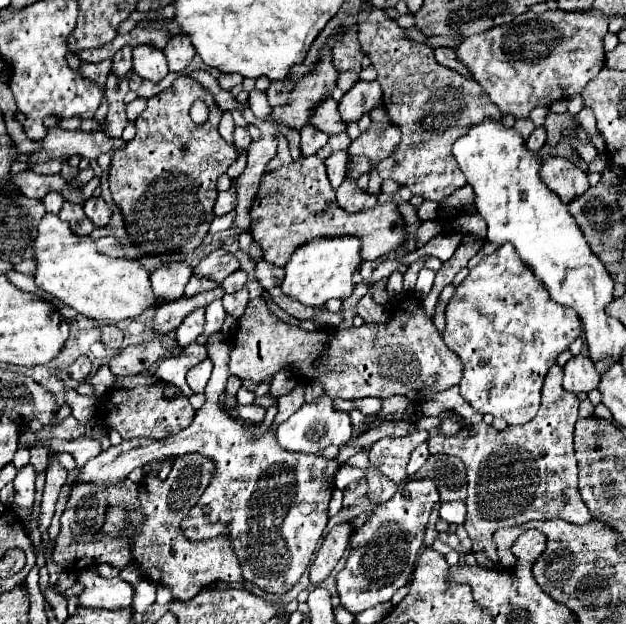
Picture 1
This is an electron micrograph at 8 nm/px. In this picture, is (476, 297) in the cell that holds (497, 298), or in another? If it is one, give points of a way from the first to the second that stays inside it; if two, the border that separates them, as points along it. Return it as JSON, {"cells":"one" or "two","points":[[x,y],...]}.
{"cells":"one","points":[[488,289]]}

